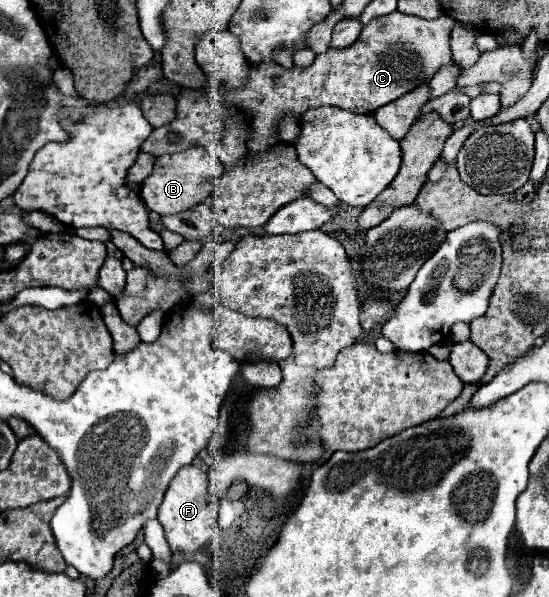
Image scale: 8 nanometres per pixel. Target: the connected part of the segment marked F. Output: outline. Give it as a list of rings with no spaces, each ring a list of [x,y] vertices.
[[[188,465],[178,471],[178,475],[172,479],[172,483],[164,495],[162,505],[158,507],[158,521],[164,527],[166,541],[168,541],[172,553],[200,551],[214,537],[216,515],[218,515],[218,497],[208,491],[206,473],[194,465]]]

